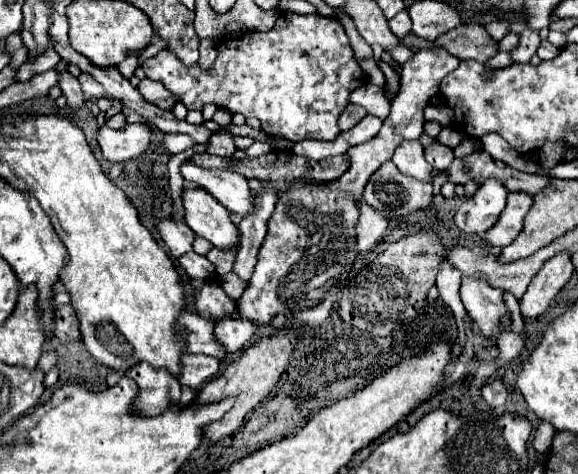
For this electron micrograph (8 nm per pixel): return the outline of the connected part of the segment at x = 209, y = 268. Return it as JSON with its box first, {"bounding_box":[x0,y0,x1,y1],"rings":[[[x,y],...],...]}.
{"bounding_box":[177,252,215,280],"rings":[[[187,252],[183,256],[177,258],[179,266],[187,272],[187,276],[191,278],[201,278],[201,280],[207,280],[211,274],[215,274],[215,268],[211,262],[207,262],[205,256],[199,256],[195,252]]]}

